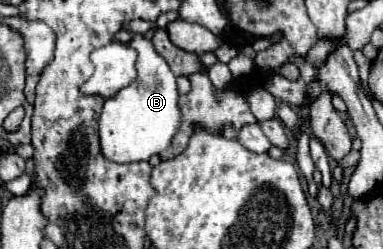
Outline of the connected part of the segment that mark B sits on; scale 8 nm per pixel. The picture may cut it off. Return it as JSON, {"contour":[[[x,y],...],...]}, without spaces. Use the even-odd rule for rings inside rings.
{"contour":[[[135,34],[129,46],[139,54],[137,80],[119,90],[113,98],[107,98],[99,116],[101,152],[107,160],[119,164],[149,160],[151,156],[163,152],[171,144],[171,138],[177,134],[181,122],[177,78],[169,64],[155,52],[153,42],[141,34]]]}

